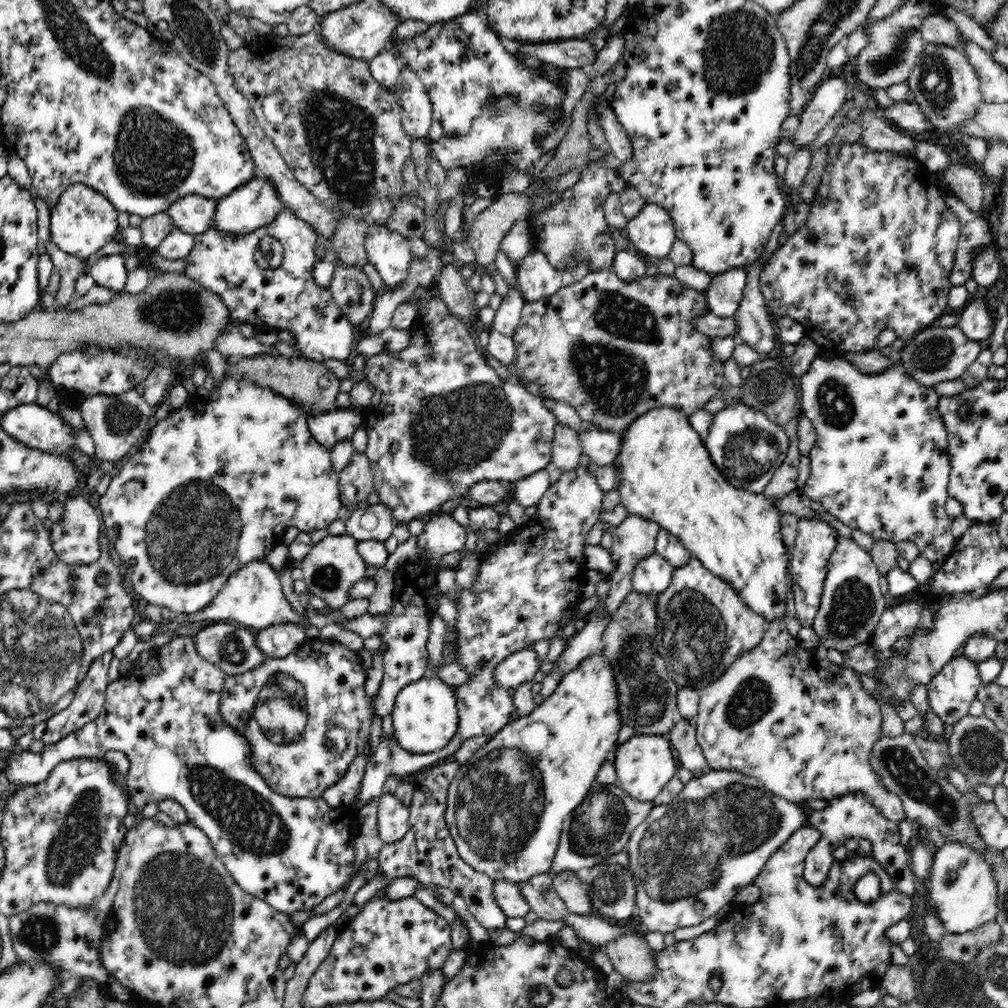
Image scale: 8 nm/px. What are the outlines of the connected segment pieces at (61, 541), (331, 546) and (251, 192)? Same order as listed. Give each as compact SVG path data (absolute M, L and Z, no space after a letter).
M72 494L63 499L64 514L62 520L54 523L48 531L52 549L58 558L71 565L94 564L100 558L100 528L104 525L102 517L80 494Z
M349 534L327 535L313 545L310 552L299 563L298 574L304 579L310 595L320 597L328 610L338 610L351 600L349 593L352 586L366 577L366 563L357 551L358 541Z
M256 176L232 194L216 200L212 227L223 234L231 234L232 237L241 236L240 234L248 234L270 224L276 218L276 214L284 208L272 181L264 176Z

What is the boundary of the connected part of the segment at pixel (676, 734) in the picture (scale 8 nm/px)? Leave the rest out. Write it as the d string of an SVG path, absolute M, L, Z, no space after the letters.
M686 719L677 721L666 736L674 748L680 766L689 770L694 777L704 776L711 771L696 740L694 721L686 721Z

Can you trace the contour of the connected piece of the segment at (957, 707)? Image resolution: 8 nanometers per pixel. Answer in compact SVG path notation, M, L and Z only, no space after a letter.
M959 653L927 684L929 708L932 708L934 714L948 728L968 715L968 708L977 698L979 688L983 684L984 682L979 675L978 664L972 663Z

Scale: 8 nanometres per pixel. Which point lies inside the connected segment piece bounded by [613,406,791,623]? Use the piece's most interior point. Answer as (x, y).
(666, 473)

